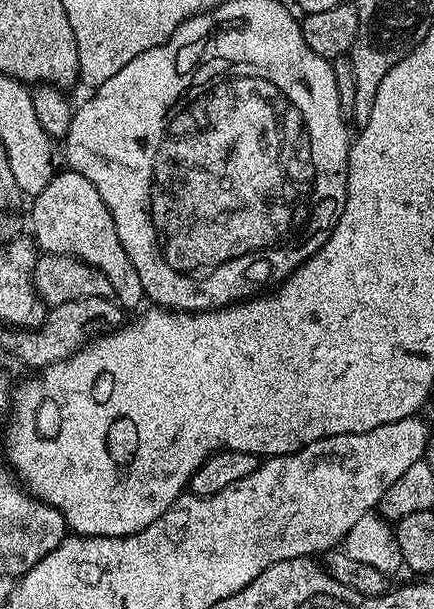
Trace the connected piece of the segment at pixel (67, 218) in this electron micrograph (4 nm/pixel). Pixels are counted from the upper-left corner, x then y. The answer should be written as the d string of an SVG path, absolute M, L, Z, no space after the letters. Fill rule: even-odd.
M63 168L60 174L53 175L44 186L42 183L33 201L29 234L42 253L67 254L71 258L80 258L94 270L99 270L105 280L109 280L114 301L120 307L144 305L141 276L137 276L137 268L133 268L133 260L129 260L129 252L125 252L125 244L121 244L117 236L113 216L109 208L105 208L101 192L97 192L97 188L93 188L85 176L76 170Z

